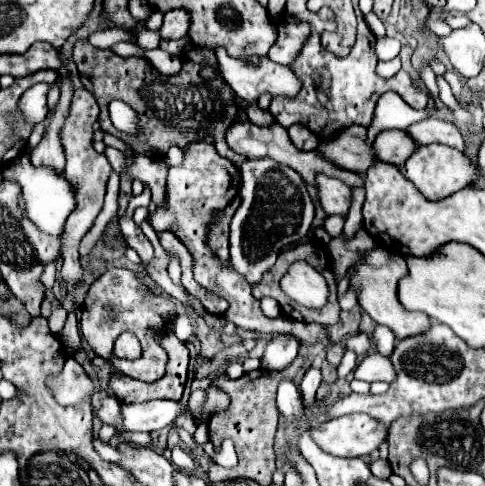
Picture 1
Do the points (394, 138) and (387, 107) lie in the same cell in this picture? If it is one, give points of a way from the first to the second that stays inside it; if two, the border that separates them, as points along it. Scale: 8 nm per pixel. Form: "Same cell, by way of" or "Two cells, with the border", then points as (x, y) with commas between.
Two cells, with the border (373, 140), (375, 140), (376, 135), (378, 135), (378, 133), (381, 133), (382, 131), (385, 131), (389, 128), (400, 128), (408, 130)

